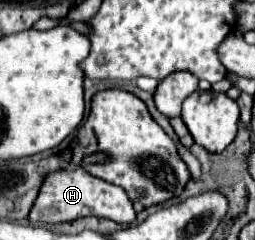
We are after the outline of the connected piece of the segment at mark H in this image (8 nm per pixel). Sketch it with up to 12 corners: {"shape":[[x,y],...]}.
{"shape":[[77,169],[45,175],[33,223],[133,223],[127,193]]}

